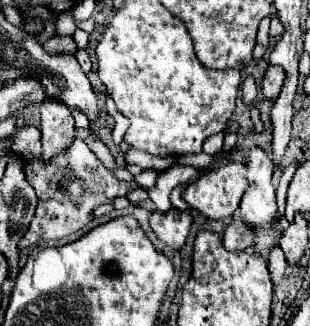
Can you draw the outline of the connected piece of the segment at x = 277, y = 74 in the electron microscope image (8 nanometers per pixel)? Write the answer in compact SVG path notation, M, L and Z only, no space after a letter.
M271 65L267 71L265 71L265 77L263 77L263 83L261 83L261 91L267 99L277 99L277 93L281 93L281 85L283 85L283 79L285 79L285 73L281 67L275 67Z

